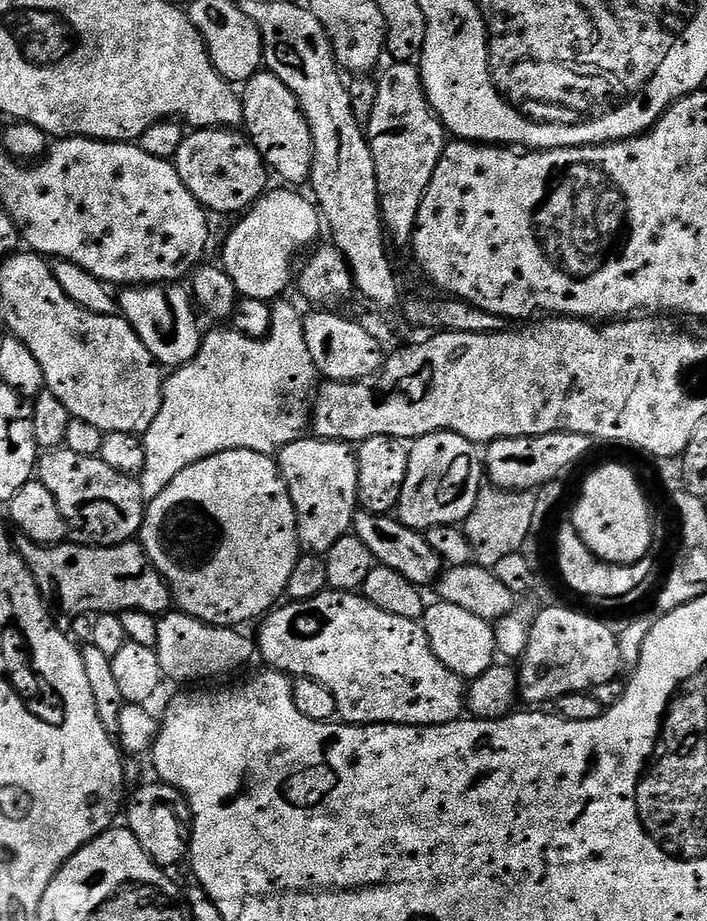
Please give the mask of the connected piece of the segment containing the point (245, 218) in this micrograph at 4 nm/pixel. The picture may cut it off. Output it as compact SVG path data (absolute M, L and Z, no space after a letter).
M273 187L271 190L265 191L264 195L239 217L239 220L241 219L240 225L229 234L228 241L224 244L224 261L222 261L222 267L225 272L230 274L237 293L249 300L266 300L272 302L277 298L283 297L280 295L287 290L288 283L291 280L293 283L294 280L294 272L291 272L292 259L303 248L309 247L308 249L311 249L321 239L319 236L320 228L322 230L322 217L317 205L307 195L305 195L306 197L299 196L296 193L299 191L293 190L291 187L279 187L276 189Z

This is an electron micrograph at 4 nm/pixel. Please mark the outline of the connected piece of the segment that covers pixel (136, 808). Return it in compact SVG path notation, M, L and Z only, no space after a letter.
M155 782L138 789L134 796L129 797L126 806L126 816L128 812L127 827L131 829L135 837L138 838L139 844L157 865L163 868L171 868L189 855L191 835L189 830L190 809L187 800L179 788L170 787L163 782Z

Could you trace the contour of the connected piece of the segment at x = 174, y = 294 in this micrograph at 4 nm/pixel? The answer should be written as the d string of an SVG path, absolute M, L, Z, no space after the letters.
M128 286L118 296L119 311L124 319L136 331L138 338L142 338L146 350L150 350L157 364L168 370L181 368L195 358L202 339L202 331L196 325L197 309L193 297L187 287L180 287L184 286Z

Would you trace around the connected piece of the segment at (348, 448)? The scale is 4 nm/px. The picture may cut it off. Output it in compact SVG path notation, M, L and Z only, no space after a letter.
M301 438L278 453L278 467L294 502L300 543L309 553L327 554L338 538L353 531L358 511L358 462L353 445L342 440Z

